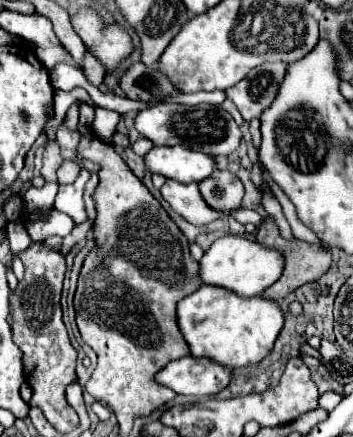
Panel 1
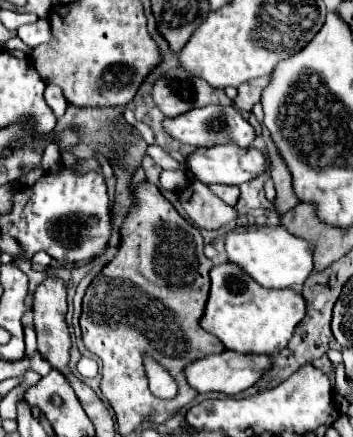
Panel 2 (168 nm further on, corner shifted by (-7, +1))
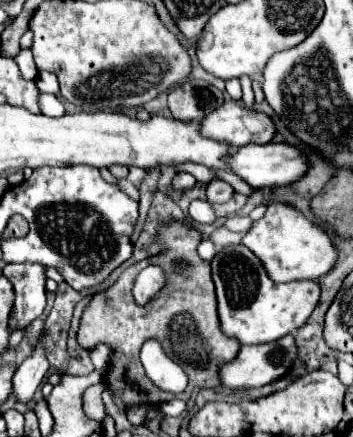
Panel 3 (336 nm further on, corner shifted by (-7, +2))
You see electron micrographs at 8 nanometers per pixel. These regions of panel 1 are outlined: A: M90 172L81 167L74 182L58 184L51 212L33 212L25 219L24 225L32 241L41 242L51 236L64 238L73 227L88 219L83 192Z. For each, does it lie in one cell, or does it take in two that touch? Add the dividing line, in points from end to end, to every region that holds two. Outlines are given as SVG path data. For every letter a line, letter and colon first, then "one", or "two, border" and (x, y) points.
A: two, border (54, 206), (56, 209), (66, 213), (75, 224)

